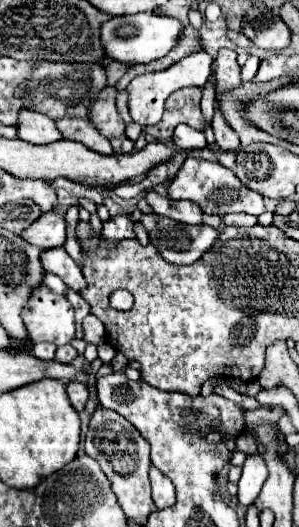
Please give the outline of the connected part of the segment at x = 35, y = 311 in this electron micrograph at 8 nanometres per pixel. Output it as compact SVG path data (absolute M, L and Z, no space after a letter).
M40 284L28 298L22 312L28 338L36 342L54 342L56 346L70 344L76 334L74 310L64 296L56 296L48 286Z

